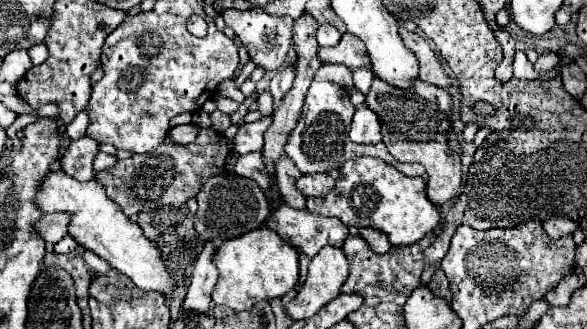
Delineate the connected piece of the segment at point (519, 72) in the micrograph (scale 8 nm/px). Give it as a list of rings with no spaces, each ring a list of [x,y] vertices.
[[[516,52],[514,54],[514,62],[512,62],[512,68],[514,68],[514,76],[516,78],[522,78],[522,80],[534,80],[534,78],[554,78],[554,74],[560,74],[560,66],[556,66],[554,70],[550,72],[534,72],[534,68],[530,66],[530,60],[526,58],[524,52]]]

